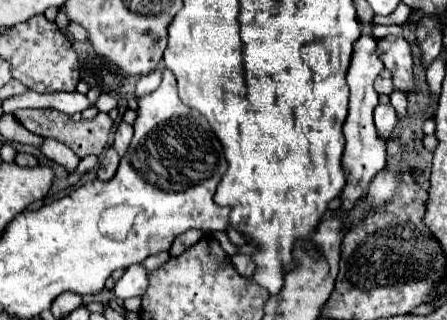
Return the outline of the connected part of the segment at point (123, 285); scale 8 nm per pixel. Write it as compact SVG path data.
M131 265L129 269L125 269L125 275L119 281L115 281L113 295L125 301L129 297L141 297L145 289L147 289L147 271L143 269L143 265Z

